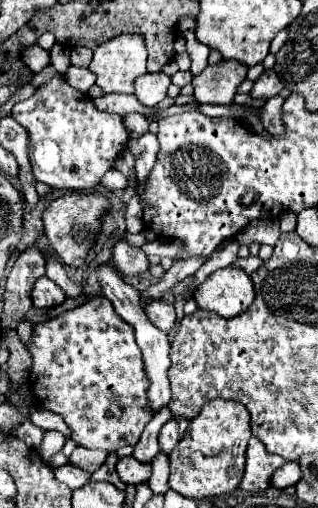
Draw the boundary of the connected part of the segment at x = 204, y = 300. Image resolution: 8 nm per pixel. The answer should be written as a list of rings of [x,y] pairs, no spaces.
[[[238,267],[218,269],[196,289],[194,301],[204,311],[214,311],[224,319],[232,319],[252,305],[254,285]]]

